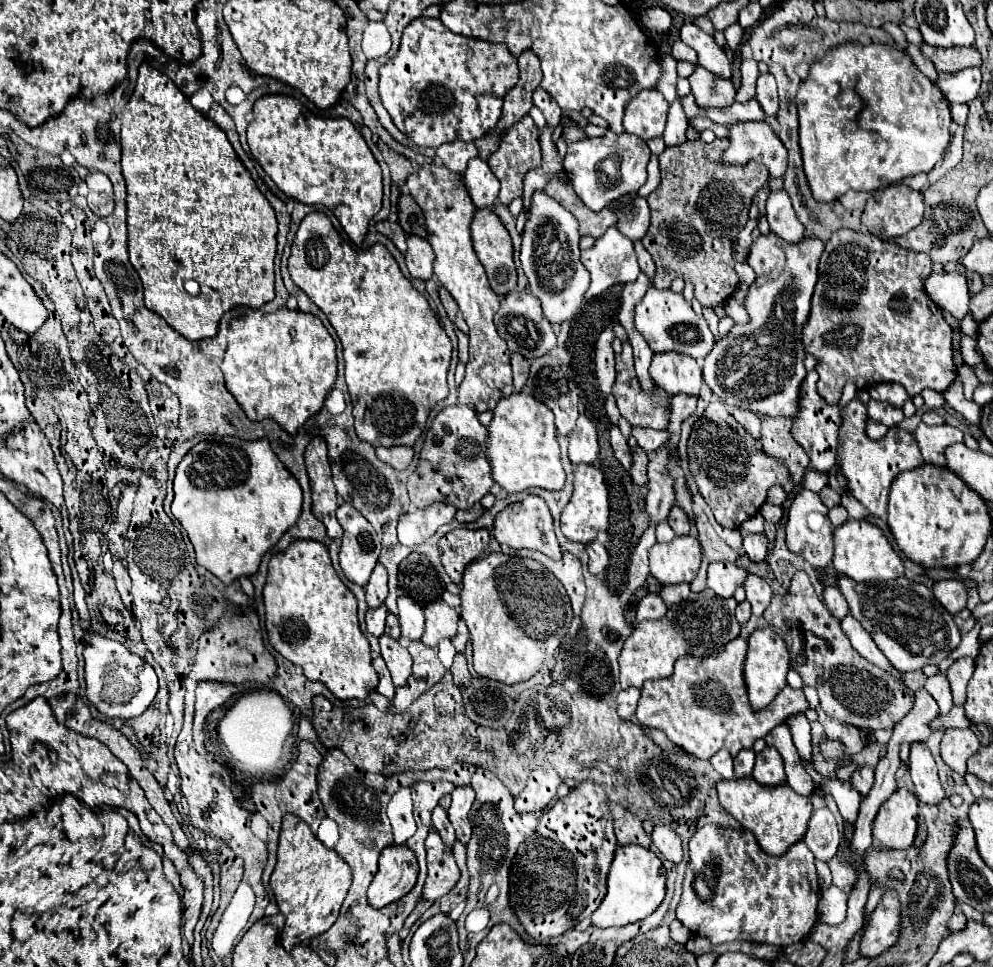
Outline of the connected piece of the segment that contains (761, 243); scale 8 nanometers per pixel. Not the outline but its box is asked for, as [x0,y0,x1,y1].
[703,233,823,419]

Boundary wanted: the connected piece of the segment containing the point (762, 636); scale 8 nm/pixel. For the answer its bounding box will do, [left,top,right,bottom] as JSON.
[745,627,789,709]

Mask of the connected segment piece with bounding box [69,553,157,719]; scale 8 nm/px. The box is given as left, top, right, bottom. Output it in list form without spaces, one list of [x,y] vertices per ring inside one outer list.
[[[69,553],[69,565],[73,573],[73,587],[75,587],[75,605],[79,611],[79,617],[87,621],[85,633],[87,633],[87,643],[85,643],[85,683],[87,683],[87,697],[89,701],[97,707],[97,711],[105,717],[119,717],[119,719],[133,719],[141,715],[149,703],[153,701],[157,693],[157,675],[149,663],[145,663],[139,655],[127,651],[121,643],[105,639],[97,633],[91,631],[89,627],[89,611],[85,603],[85,591],[79,583],[79,575],[75,571],[75,563]]]

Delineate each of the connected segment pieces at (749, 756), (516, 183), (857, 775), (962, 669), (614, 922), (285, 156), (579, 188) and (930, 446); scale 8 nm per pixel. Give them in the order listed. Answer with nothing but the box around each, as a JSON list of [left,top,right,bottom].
[[735,749,755,777],[487,115,541,205],[851,767,875,797],[947,657,975,705],[593,845,667,927],[247,95,383,247],[563,133,651,211],[915,423,963,467]]

